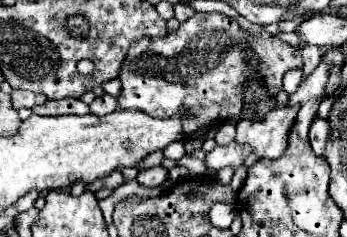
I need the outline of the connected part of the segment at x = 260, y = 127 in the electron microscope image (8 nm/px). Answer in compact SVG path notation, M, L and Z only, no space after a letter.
M276 108L264 120L240 120L234 140L238 144L248 144L252 154L260 158L276 160L286 150L286 136L294 118L296 108Z

